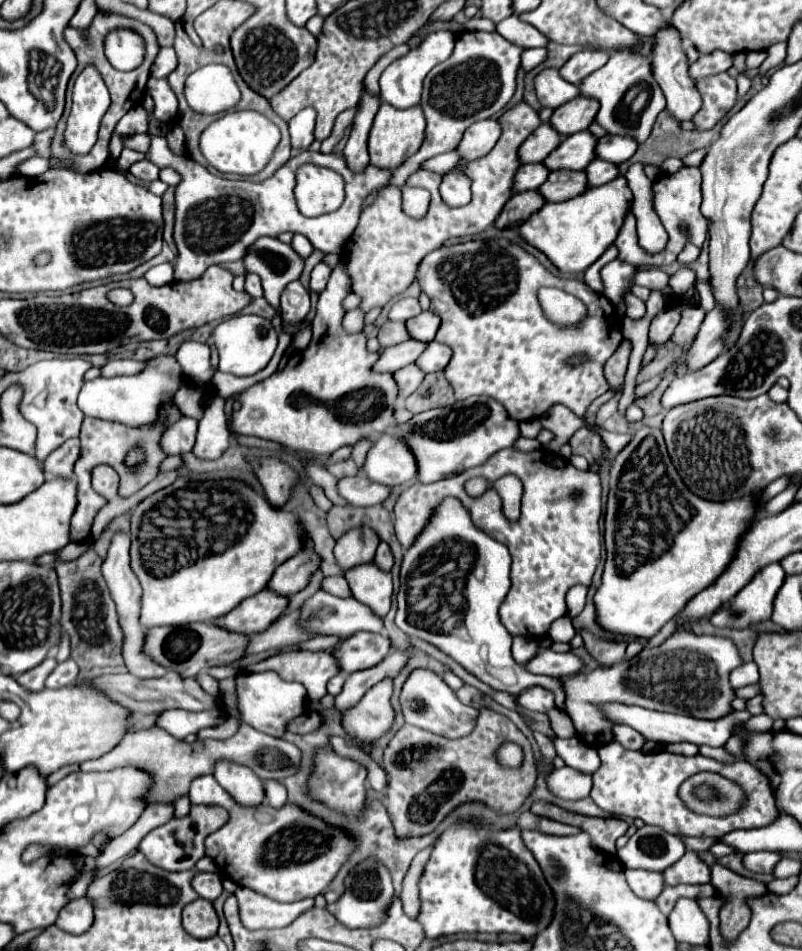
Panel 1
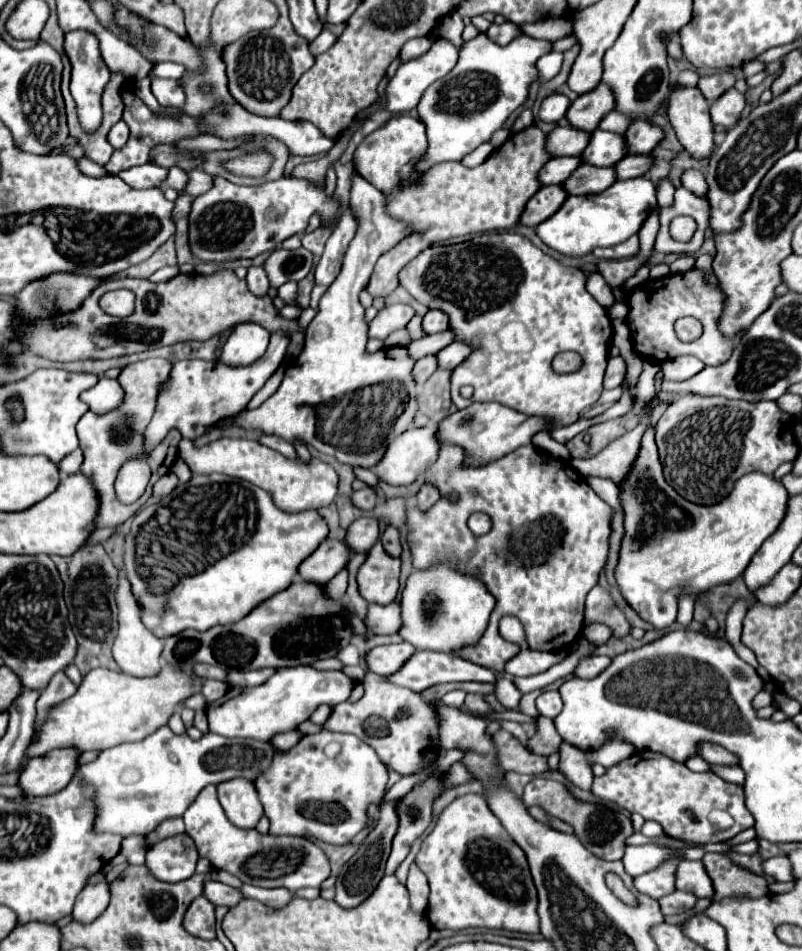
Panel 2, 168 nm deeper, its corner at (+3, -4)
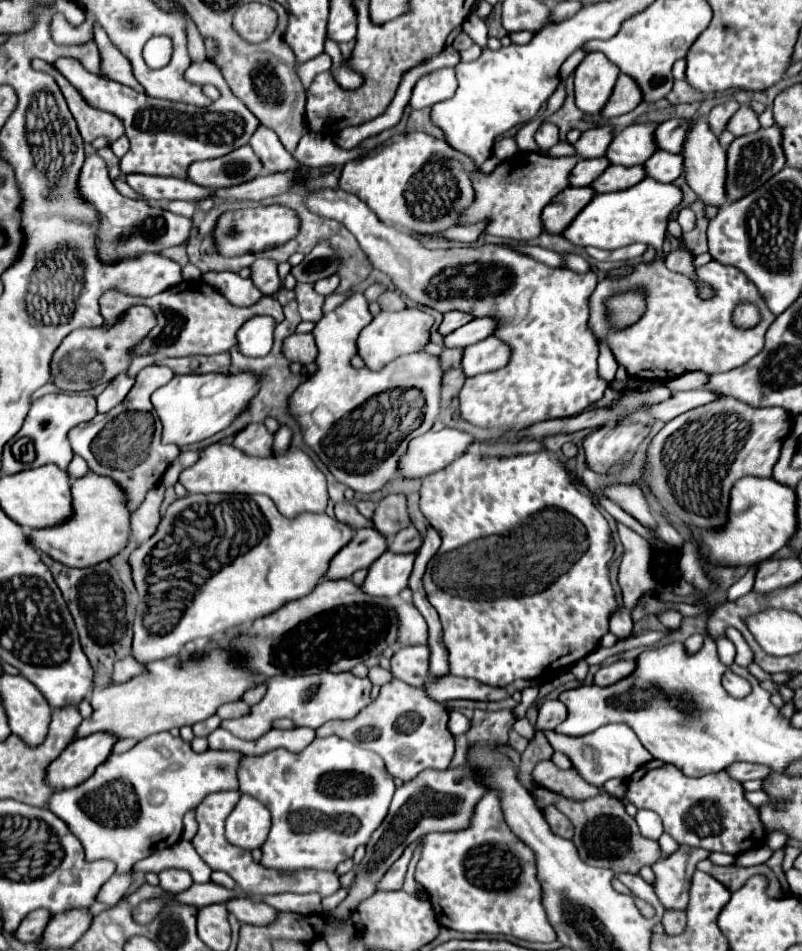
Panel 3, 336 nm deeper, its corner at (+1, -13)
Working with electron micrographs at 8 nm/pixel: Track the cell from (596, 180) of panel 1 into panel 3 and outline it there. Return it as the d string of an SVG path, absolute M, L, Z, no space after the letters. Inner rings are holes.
M658 149L646 163L646 173L648 177L660 181L660 183L672 183L680 175L684 175L684 159L682 155L674 155L668 151Z

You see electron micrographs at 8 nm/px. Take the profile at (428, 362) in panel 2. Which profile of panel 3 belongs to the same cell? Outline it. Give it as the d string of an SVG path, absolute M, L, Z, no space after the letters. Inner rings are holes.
M456 347L456 349L444 349L442 355L440 355L440 361L442 361L442 369L446 371L448 367L456 367L460 365L462 361L462 349Z

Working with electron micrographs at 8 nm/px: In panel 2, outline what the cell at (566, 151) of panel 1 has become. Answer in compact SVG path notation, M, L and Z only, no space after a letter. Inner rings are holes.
M594 130L592 138L588 140L588 146L580 154L580 158L584 158L584 164L612 166L620 158L624 158L624 154L626 154L624 136L604 132L604 130Z

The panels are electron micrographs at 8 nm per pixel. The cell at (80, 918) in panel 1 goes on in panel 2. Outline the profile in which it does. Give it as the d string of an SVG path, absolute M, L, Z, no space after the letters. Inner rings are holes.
M108 880L86 886L76 898L76 906L72 910L72 920L80 922L80 924L94 922L102 914L102 910L108 906L108 900L110 900Z

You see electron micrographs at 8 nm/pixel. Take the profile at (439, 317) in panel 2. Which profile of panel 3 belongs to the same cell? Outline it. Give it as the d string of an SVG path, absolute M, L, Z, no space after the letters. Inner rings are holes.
M450 311L450 313L444 315L444 321L440 323L438 331L440 331L442 335L448 335L448 333L452 333L454 329L466 325L466 323L472 321L472 319L474 319L474 317L472 317L470 313L464 313L464 311Z

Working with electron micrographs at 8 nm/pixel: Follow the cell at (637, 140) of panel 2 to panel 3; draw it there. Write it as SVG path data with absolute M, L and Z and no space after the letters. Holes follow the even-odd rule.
M674 117L656 129L656 143L660 149L670 153L682 153L682 143L686 143L686 131L690 131L690 123L686 119Z

